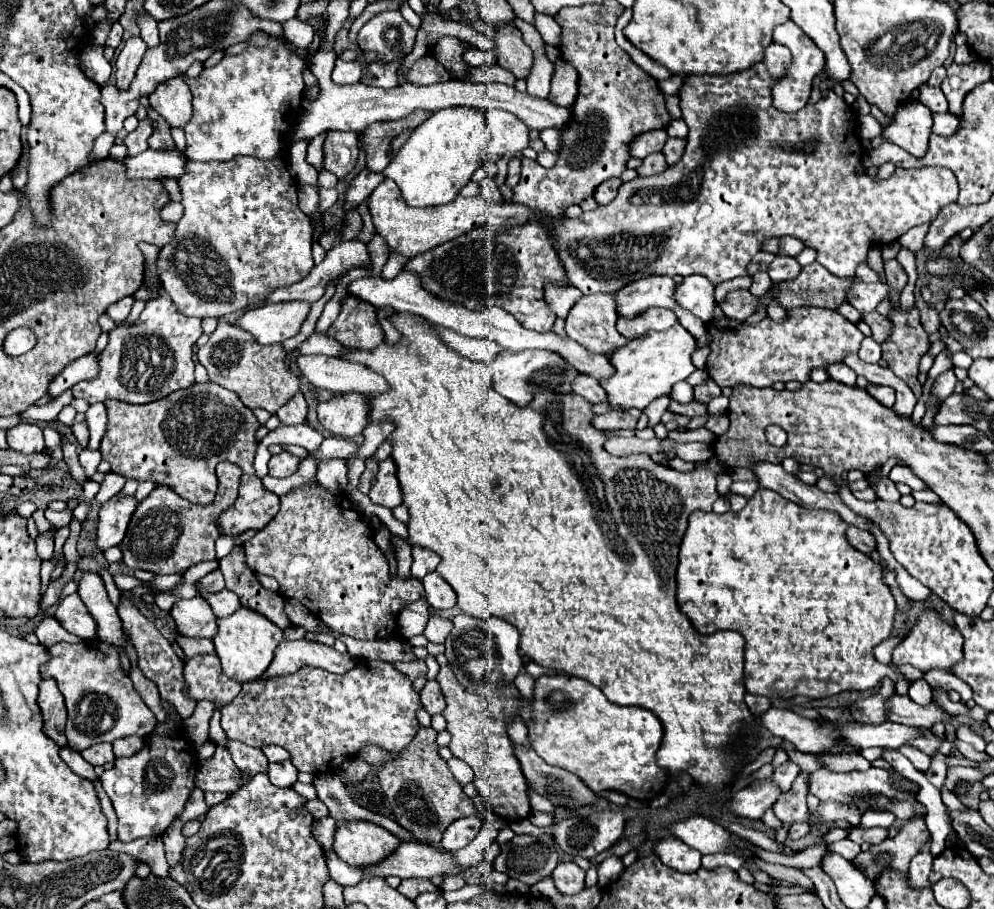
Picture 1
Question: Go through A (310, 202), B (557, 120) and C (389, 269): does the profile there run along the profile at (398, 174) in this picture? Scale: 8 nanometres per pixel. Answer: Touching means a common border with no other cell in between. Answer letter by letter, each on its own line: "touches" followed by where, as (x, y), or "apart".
A: apart
B: touches (471, 107)
C: apart

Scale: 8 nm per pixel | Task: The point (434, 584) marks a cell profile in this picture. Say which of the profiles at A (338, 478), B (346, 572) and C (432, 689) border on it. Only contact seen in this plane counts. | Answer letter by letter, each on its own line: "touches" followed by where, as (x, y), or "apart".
A: apart
B: touches (422, 586)
C: apart

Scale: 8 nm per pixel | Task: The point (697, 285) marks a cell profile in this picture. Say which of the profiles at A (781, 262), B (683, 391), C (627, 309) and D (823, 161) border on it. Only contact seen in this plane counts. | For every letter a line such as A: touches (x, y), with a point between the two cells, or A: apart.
A: apart
B: apart
C: touches (674, 298)
D: touches (701, 276)

